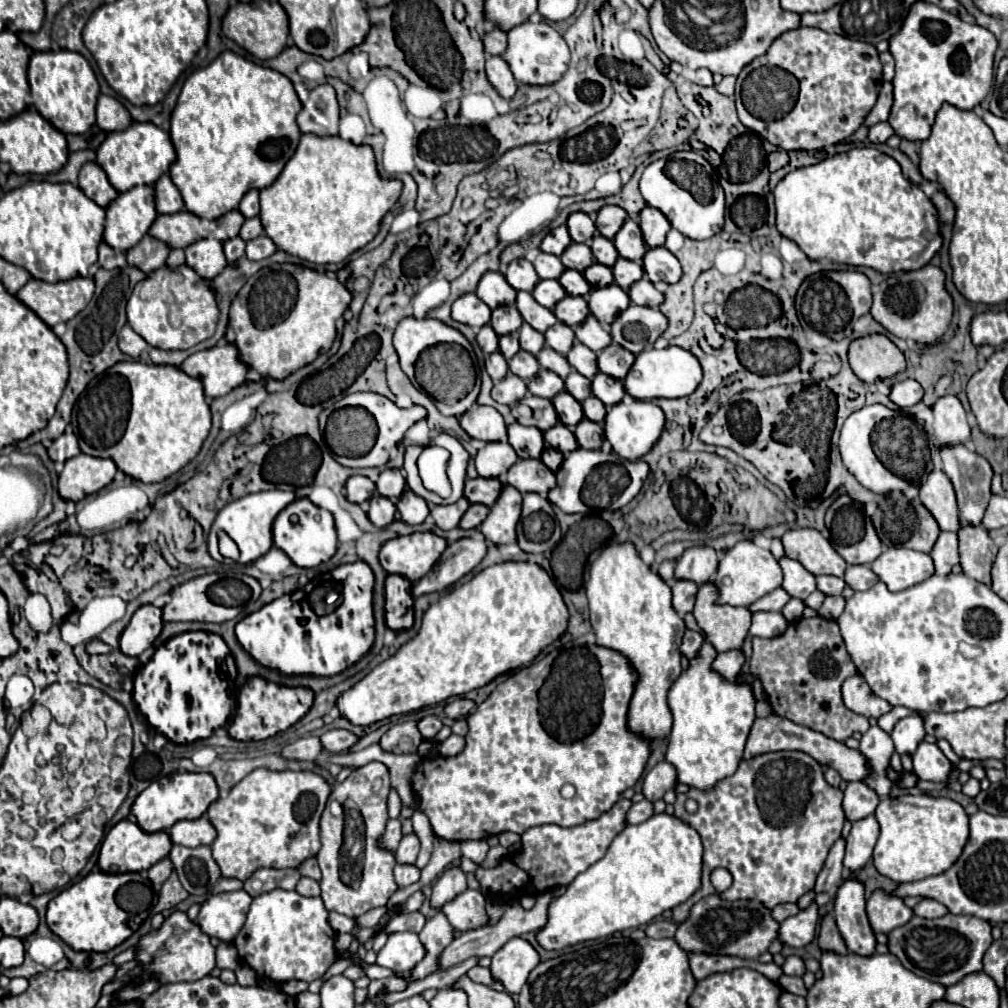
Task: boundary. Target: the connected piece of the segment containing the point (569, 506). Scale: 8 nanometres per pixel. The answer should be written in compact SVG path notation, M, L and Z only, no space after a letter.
M576 448L572 454L564 454L564 462L560 470L556 470L558 484L550 490L548 500L556 504L562 512L598 512L606 508L622 508L626 506L642 488L648 476L648 464L642 460L624 460L618 454L604 454L600 450L584 450Z

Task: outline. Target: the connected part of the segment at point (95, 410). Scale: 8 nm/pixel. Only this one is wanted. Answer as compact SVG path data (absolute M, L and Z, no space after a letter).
M118 362L102 376L94 378L74 408L74 426L80 438L80 450L90 456L110 458L128 476L140 482L162 482L164 478L186 466L202 448L210 432L210 406L204 398L204 388L198 378L184 374L176 366L168 364L144 364L144 362Z

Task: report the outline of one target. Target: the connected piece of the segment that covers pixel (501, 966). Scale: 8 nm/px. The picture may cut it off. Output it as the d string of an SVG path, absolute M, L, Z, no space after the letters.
M516 936L508 940L494 956L492 956L492 976L500 980L508 994L518 994L528 980L528 974L540 964L540 954L534 946Z

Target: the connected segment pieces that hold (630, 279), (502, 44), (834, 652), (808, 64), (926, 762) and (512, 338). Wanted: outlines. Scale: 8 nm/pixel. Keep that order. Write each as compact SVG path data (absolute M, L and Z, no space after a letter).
M618 258L616 264L612 266L612 274L614 274L614 282L622 290L628 290L634 282L638 282L644 276L644 270L636 262L628 262L626 258Z
M500 28L490 30L484 36L484 50L488 54L504 54L504 50L506 50L506 32L500 30Z
M822 616L800 618L800 620L792 622L782 636L772 638L772 640L752 638L752 644L754 644L754 654L750 658L750 670L762 680L774 714L784 716L784 718L788 718L796 724L802 724L806 728L812 728L816 732L822 732L824 736L840 740L840 742L850 738L854 732L866 732L868 730L868 718L848 710L842 702L842 692L840 692L842 682L848 676L856 674L856 666L844 648L836 620L826 620Z
M790 30L778 36L772 42L770 50L756 62L760 66L774 64L794 74L800 82L800 94L794 108L780 120L764 122L746 112L746 108L738 108L740 122L746 128L758 132L764 140L786 152L822 150L842 142L864 124L864 118L874 108L878 92L882 88L882 64L878 60L876 48L866 42L828 34L824 30Z
M920 742L920 746L912 754L912 762L918 778L932 782L944 782L952 768L950 760L942 754L942 750L930 742Z
M516 332L500 336L500 352L504 354L506 360L510 360L518 350L520 350L520 344L518 344L518 334Z

